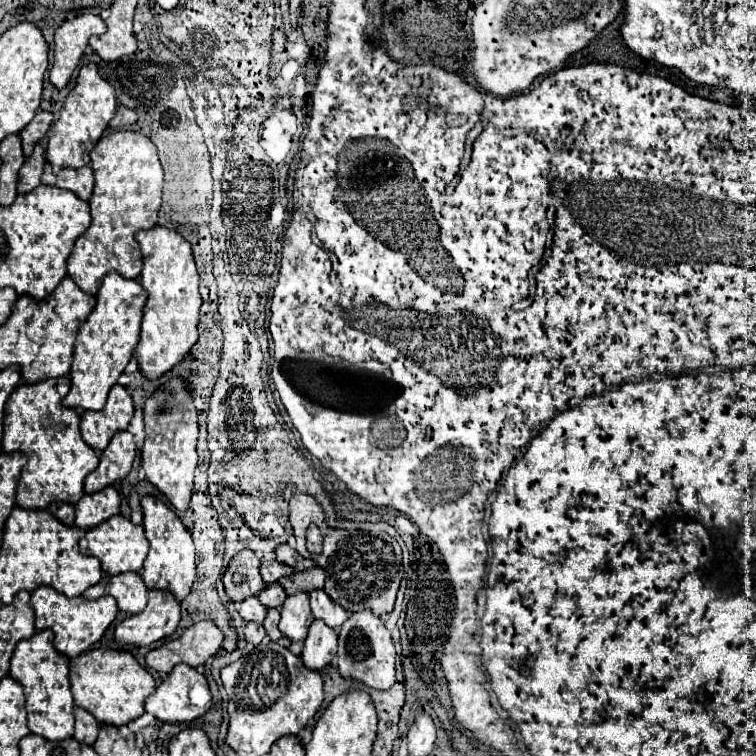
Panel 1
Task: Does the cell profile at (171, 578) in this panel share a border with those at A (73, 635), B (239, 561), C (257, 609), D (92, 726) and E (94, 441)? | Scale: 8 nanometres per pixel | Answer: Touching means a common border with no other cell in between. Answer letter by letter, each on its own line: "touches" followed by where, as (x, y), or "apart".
A: apart
B: apart
C: apart
D: apart
E: apart

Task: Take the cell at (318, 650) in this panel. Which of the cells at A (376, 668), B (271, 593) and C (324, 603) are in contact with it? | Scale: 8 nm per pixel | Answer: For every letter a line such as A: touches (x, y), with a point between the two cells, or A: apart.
A: touches (337, 646)
B: apart
C: touches (325, 624)

